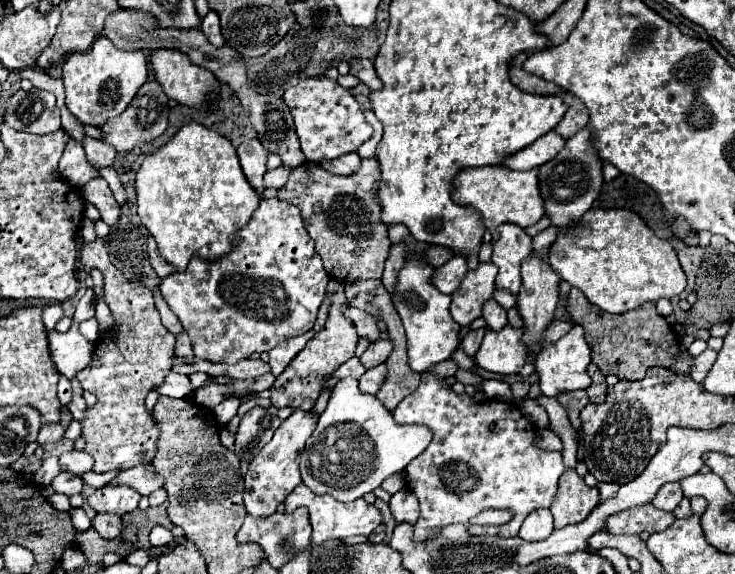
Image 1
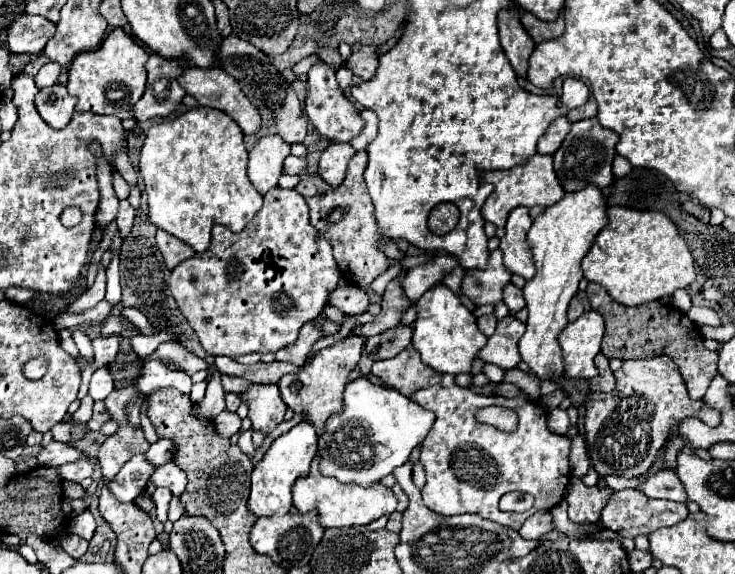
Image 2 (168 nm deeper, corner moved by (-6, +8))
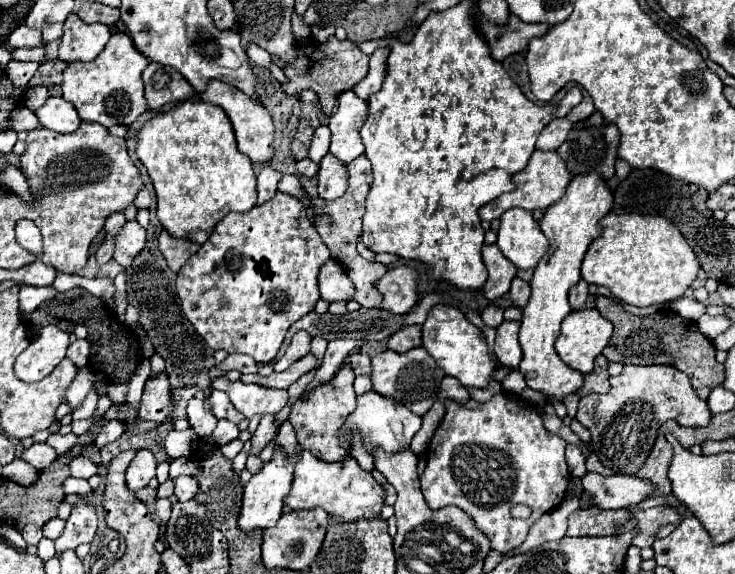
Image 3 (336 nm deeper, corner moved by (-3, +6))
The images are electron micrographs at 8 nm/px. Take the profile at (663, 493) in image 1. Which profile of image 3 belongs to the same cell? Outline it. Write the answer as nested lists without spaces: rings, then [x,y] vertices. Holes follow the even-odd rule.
[[[585,472],[581,478],[585,492],[593,496],[593,504],[599,508],[629,508],[641,504],[655,494],[655,488],[637,476],[601,476],[593,472]]]

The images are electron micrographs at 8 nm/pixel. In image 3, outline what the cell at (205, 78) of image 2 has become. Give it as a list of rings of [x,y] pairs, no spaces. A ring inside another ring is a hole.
[[[209,80],[207,90],[203,94],[199,94],[199,98],[203,102],[221,106],[225,110],[229,120],[233,120],[233,130],[237,136],[239,150],[243,154],[247,154],[253,162],[267,162],[273,156],[273,122],[271,122],[271,116],[267,114],[265,106],[261,106],[259,102],[251,100],[251,96],[247,96],[245,92],[239,92],[237,88],[225,84],[221,80]]]

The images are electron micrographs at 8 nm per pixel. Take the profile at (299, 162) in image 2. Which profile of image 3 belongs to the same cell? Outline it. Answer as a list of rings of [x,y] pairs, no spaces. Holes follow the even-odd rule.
[[[305,158],[305,160],[297,160],[297,162],[295,162],[295,168],[297,168],[297,172],[303,174],[303,176],[315,176],[317,170],[319,170],[319,164],[315,164],[315,162],[311,162],[309,158]]]

